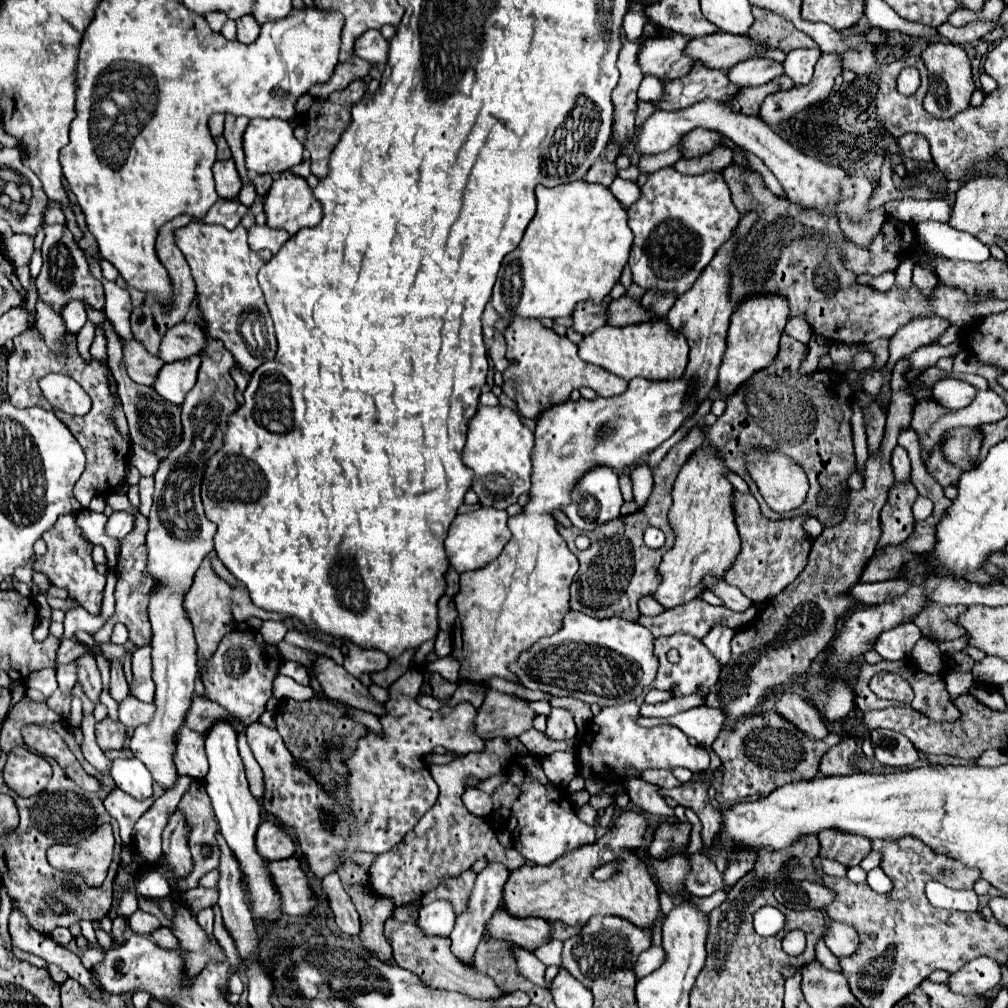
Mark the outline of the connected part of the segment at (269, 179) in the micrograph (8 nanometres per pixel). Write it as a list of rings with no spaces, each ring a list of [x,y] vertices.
[[[265,174],[265,176],[255,176],[253,184],[255,184],[255,188],[257,188],[257,194],[259,194],[259,196],[265,196],[265,194],[269,192],[271,184],[273,184],[273,176],[271,176],[271,174]]]

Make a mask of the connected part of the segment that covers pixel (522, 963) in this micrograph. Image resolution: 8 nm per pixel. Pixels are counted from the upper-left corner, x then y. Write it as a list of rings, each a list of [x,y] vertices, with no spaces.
[[[515,948],[513,950],[515,958],[517,958],[517,966],[519,966],[519,974],[525,976],[527,980],[531,980],[533,984],[549,990],[549,982],[545,982],[545,964],[539,962],[539,958],[533,954],[533,952],[527,952],[527,950],[521,950],[521,948]]]

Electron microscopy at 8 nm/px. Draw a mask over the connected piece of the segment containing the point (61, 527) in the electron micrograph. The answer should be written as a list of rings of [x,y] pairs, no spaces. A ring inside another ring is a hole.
[[[75,514],[59,516],[57,524],[53,528],[49,528],[49,532],[45,532],[43,540],[47,544],[47,552],[45,552],[45,556],[35,560],[35,568],[41,574],[45,574],[51,580],[53,586],[67,588],[71,600],[75,600],[89,614],[97,616],[101,612],[105,576],[101,576],[95,570],[95,564],[93,564],[93,558],[91,558],[93,544],[89,544],[89,540],[85,540],[81,528],[77,526],[77,516]]]

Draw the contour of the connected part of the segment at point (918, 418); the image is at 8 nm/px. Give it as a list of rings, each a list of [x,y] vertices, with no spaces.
[[[927,400],[927,402],[919,402],[915,406],[915,414],[913,414],[913,424],[911,428],[915,432],[925,432],[929,430],[937,418],[941,418],[943,414],[947,414],[949,410],[945,410],[941,404],[937,404],[935,400]]]

